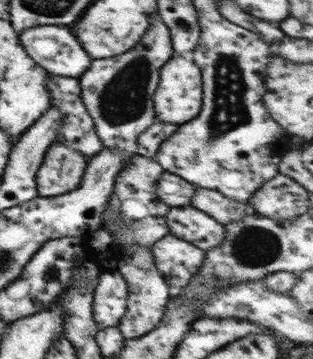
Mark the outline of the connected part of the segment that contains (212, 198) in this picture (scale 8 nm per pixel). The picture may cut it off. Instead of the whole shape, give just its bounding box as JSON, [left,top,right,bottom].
[192,187,254,224]

